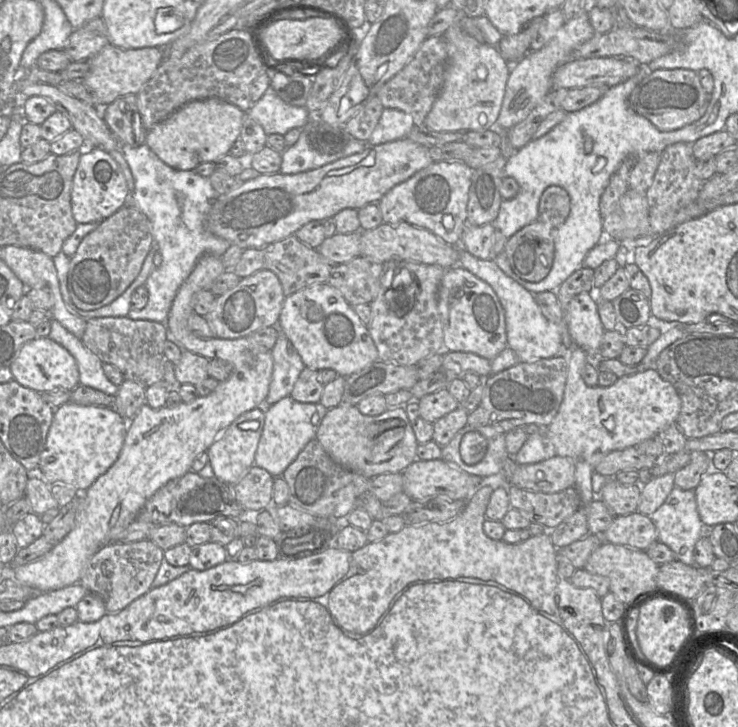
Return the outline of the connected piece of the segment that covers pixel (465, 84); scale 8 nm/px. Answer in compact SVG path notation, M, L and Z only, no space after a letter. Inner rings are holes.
M459 20L453 23L443 34L445 41L447 43L447 51L448 51L448 62L447 67L445 70L445 77L443 87L437 99L435 100L431 110L427 114L424 120L424 126L432 131L435 132L468 132L468 131L485 131L485 130L495 130L501 136L501 133L504 131L500 131L496 126L496 121L498 119L502 102L505 95L506 84L509 78L510 67L512 64L509 64L500 54L499 50L495 46L488 45L486 43L480 43L475 38L467 34L465 31L462 30L461 26L459 25Z

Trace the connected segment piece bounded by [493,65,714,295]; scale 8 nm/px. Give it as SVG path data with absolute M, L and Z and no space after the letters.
M641 65L635 76L610 87L591 105L567 112L565 118L549 132L532 139L507 159L505 177L514 178L519 190L512 199L502 200L498 216L493 222L495 229L500 230L507 239L537 219L539 200L548 186L560 186L570 197L568 217L563 224L553 229L554 260L543 280L529 282L520 278L512 270L504 251L494 260L507 276L534 295L543 291L556 291L574 271L584 266L587 253L605 237L600 198L611 175L623 160L627 157L640 158L649 152L661 152L677 142L694 143L714 133L714 128L709 127L710 119L705 123L700 123L698 119L677 130L661 131L647 118L636 113L628 98L635 86L651 72L647 65Z

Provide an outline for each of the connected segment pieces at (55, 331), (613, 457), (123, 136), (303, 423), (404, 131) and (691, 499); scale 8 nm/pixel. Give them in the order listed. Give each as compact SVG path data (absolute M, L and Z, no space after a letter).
M55 319L51 321L48 337L67 349L75 358L79 370L79 384L116 396L119 386L108 380L103 371L102 361L88 350L79 338Z
M628 447L606 454L596 465L594 472L598 472L606 477L615 477L618 472L626 469L638 471L643 468L652 469L656 461L657 457L641 454L636 447Z
M127 94L104 107L102 117L121 145L138 147L145 143L147 130L137 107L137 95Z
M286 396L269 406L265 412L264 428L254 457L254 464L279 477L296 459L301 450L316 438L321 420L328 409L320 402L302 403Z
M384 108L372 135L368 139L369 146L376 146L407 137L414 128L410 114L391 108Z
M674 487L665 502L649 516L657 529L657 539L668 546L679 560L689 566L696 566L694 548L697 541L707 532L697 510L695 492Z

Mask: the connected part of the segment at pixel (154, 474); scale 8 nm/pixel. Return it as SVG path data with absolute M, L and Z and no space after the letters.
M202 255L178 289L166 327L168 340L208 360L227 361L232 366L231 375L219 382L209 395L199 396L191 402L159 409L153 409L145 403L128 421L125 440L115 463L85 492L80 492L81 502L73 529L41 558L7 569L7 574L11 574L18 583L39 592L47 592L80 582L89 559L102 546L116 542L116 537L137 518L147 500L157 490L191 471L196 457L207 451L237 417L257 408L266 399L273 373L273 357L268 349L247 336L236 339L205 339L193 335L188 328L188 319L194 313L193 296L201 290L210 290L214 280L225 271L221 257Z

